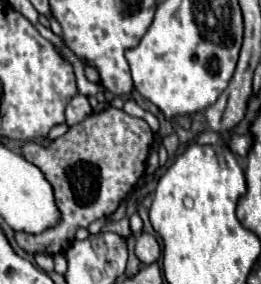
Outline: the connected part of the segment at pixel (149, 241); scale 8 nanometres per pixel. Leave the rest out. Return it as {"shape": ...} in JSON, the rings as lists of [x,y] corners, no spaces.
{"shape":[[[142,233],[138,239],[136,239],[136,257],[144,263],[144,265],[150,265],[154,261],[160,259],[160,245],[156,241],[154,235],[150,233]]]}

